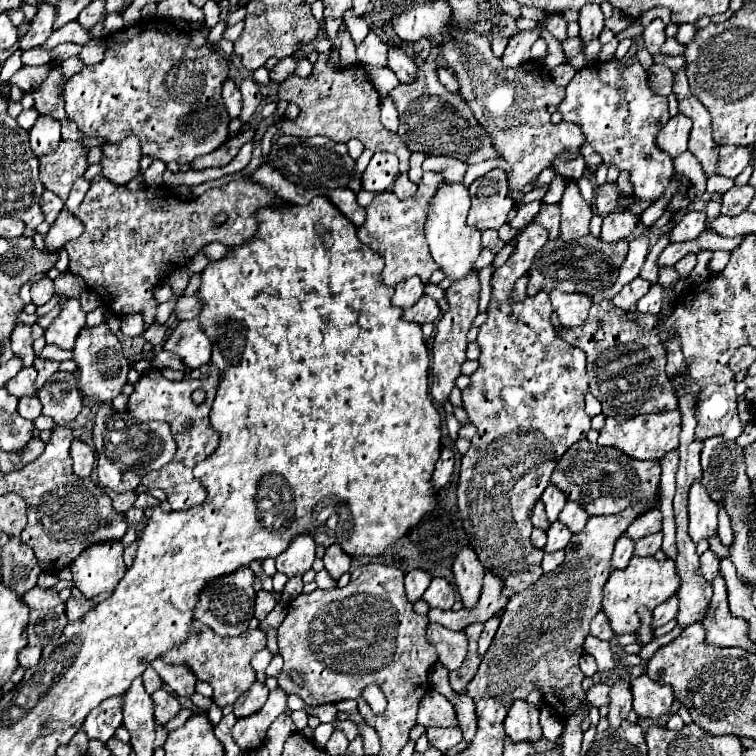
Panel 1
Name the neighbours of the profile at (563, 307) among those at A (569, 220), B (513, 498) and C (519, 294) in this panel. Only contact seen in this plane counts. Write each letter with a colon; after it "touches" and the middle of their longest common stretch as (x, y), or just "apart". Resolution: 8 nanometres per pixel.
A: apart
B: touches (550, 301)
C: apart

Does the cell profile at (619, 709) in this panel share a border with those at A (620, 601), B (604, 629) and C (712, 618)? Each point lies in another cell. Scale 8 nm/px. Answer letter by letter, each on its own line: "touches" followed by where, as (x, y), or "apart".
A: apart
B: apart
C: apart

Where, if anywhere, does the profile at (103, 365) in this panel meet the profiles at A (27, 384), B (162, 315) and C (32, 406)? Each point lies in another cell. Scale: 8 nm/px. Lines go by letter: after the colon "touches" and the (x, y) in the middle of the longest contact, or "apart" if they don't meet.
A: apart
B: apart
C: apart

